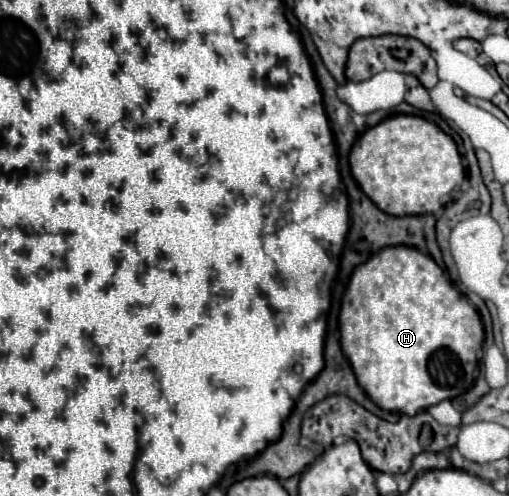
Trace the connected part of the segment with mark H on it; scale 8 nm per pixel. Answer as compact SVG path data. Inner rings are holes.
M395 245L381 249L355 267L341 301L339 331L341 349L349 359L359 385L381 409L413 415L443 399L463 395L475 381L477 351L483 343L483 323L469 299L459 293L449 283L443 269L419 249Z

